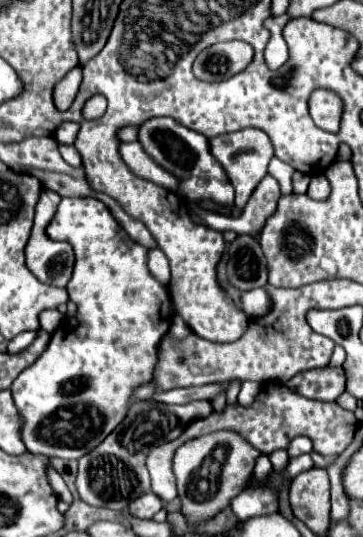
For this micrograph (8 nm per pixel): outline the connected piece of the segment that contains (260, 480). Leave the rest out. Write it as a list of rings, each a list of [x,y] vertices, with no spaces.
[[[261,454],[255,462],[255,484],[231,500],[230,507],[239,520],[251,516],[262,516],[278,511],[278,501],[271,488],[265,486],[267,474],[271,472],[271,462]]]

